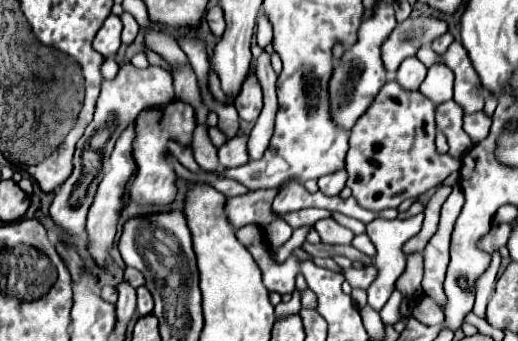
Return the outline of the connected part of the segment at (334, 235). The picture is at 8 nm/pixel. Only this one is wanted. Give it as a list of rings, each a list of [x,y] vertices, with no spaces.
[[[333,219],[317,221],[315,229],[321,235],[323,243],[341,243],[341,245],[347,245],[353,239],[353,233],[347,227],[343,227],[337,221],[333,221]]]

